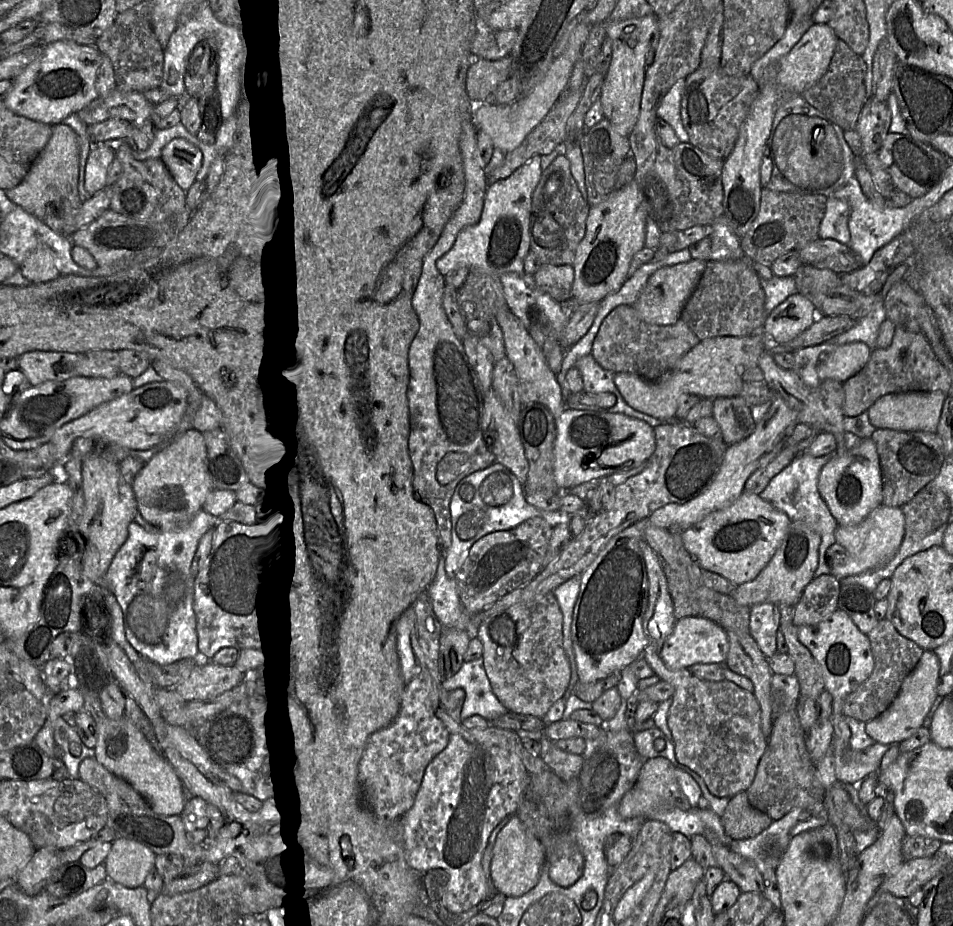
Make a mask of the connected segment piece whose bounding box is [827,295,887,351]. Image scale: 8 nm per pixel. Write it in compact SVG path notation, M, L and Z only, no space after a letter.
M879 295L873 309L866 316L858 319L855 325L848 331L833 337L827 342L843 345L861 341L866 343L871 351L875 350L879 327L881 323L887 319L884 299L885 297L883 298Z

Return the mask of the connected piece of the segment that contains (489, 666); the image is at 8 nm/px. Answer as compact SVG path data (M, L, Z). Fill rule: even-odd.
M553 592L484 617L477 627L477 636L483 644L484 668L496 698L510 712L542 719L566 692L571 677L563 646L562 613Z

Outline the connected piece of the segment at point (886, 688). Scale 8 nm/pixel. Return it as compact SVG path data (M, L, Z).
M879 620L867 634L874 659L870 676L845 699L843 714L856 720L868 722L882 714L897 696L905 677L915 668L924 650L914 641L901 635L892 623Z

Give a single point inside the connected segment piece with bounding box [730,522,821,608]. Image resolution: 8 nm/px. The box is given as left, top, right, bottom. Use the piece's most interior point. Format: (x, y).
(782, 581)

